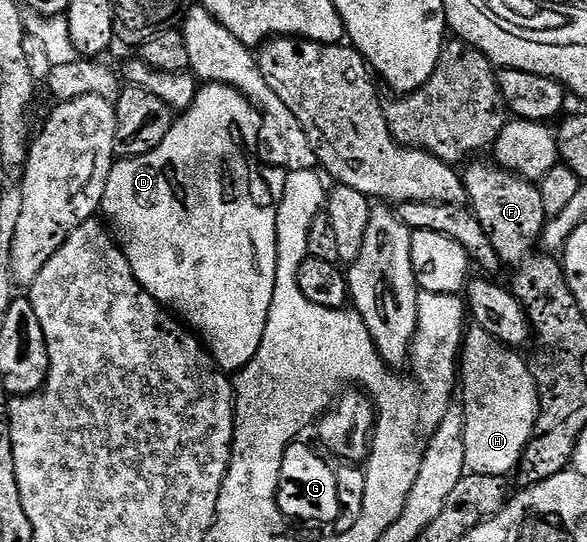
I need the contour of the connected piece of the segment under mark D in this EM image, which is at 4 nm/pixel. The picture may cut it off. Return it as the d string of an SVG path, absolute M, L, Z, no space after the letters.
M218 82L203 85L194 98L194 103L175 117L174 127L155 150L148 152L143 158L122 158L115 161L112 172L108 172L108 184L104 184L104 200L100 211L101 217L112 231L114 241L124 252L128 264L132 264L132 272L138 283L161 306L173 312L191 331L196 332L208 347L216 365L227 372L244 369L256 356L260 340L264 336L264 328L268 324L272 292L276 292L276 212L284 196L287 171L279 170L273 164L260 165L255 151L258 149L261 124L262 115L257 107L238 90Z

